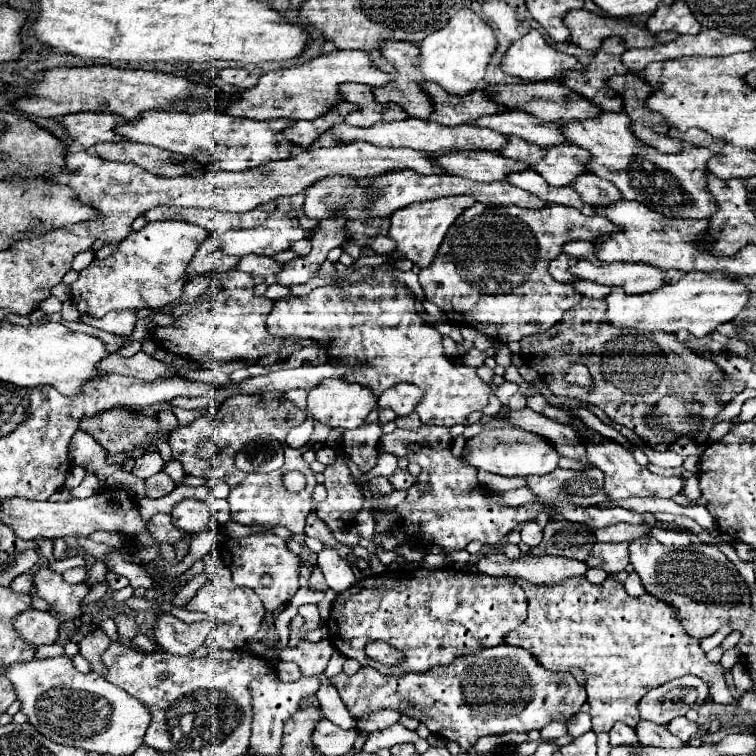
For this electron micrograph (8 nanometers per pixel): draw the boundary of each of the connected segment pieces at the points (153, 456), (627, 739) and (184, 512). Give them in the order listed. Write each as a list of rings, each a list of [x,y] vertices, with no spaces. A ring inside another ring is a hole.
[[[147,452],[147,454],[143,454],[141,458],[135,460],[135,466],[133,466],[131,474],[145,480],[145,478],[161,472],[161,468],[163,468],[163,460],[161,460],[159,452]]]
[[[615,722],[615,726],[609,732],[611,736],[611,746],[619,746],[619,744],[639,744],[635,728],[623,724],[623,722]]]
[[[183,500],[179,502],[173,512],[173,524],[187,534],[197,534],[197,532],[209,532],[213,530],[213,516],[211,510],[207,508],[205,502],[201,500]]]

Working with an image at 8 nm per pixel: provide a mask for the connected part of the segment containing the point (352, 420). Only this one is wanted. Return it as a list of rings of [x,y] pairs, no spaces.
[[[327,378],[315,388],[311,388],[307,394],[307,412],[311,414],[311,418],[331,428],[357,428],[365,422],[371,410],[375,410],[375,396],[369,390],[363,390],[363,386],[349,384],[341,378]]]

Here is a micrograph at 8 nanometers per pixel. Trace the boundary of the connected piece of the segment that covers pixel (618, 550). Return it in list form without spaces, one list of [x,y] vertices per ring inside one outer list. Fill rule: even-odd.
[[[597,542],[591,550],[591,556],[585,560],[591,568],[601,568],[607,574],[619,574],[629,566],[629,552],[627,542],[621,544],[605,544]]]

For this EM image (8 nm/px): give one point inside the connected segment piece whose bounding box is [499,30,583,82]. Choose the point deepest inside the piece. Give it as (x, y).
(531, 58)

